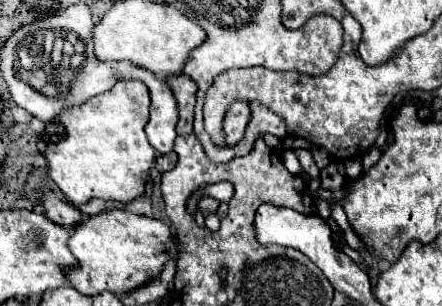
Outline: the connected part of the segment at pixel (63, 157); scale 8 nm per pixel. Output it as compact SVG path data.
M118 80L112 90L86 100L80 106L64 108L50 124L46 124L44 138L46 138L46 166L48 178L66 194L66 198L80 206L90 198L102 198L108 202L132 202L134 198L144 194L144 184L148 170L154 162L154 148L150 146L144 126L148 122L148 86L140 80Z

